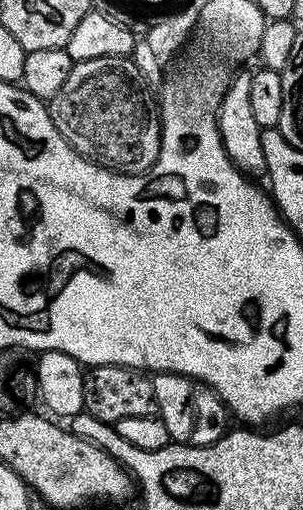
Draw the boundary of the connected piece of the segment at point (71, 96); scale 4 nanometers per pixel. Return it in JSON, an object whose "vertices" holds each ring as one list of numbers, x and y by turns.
{"vertices":[[108,56,76,62,68,72,68,80,64,80,60,92,56,92,56,96,49,99,50,118,74,150,95,162,97,166,114,170,118,174,143,174,145,170,152,168,152,164,156,164,162,147,162,131,151,95,150,98,146,95,142,82,143,75,139,74,129,57]]}

